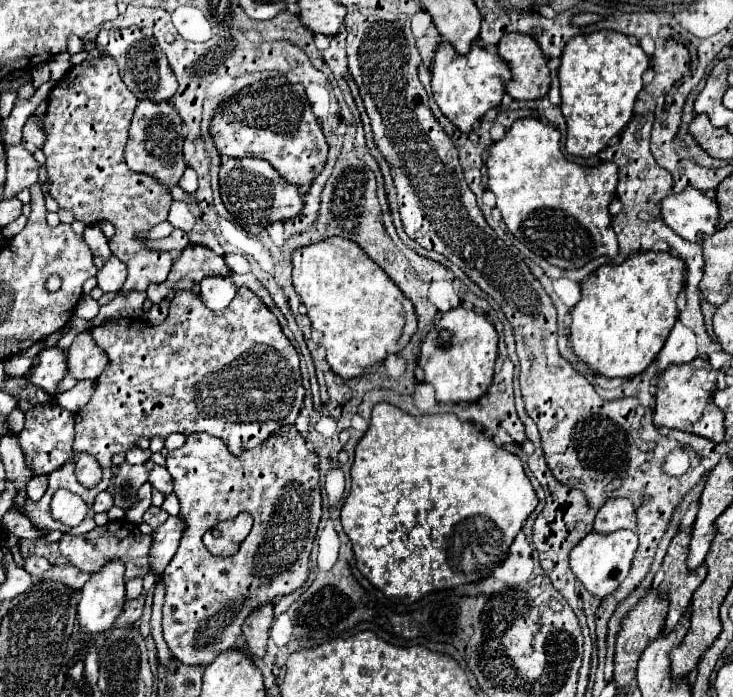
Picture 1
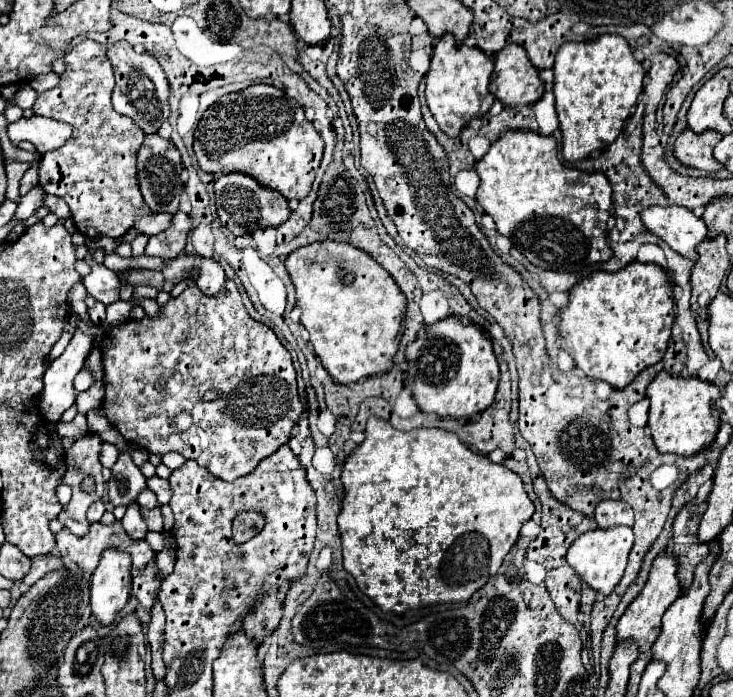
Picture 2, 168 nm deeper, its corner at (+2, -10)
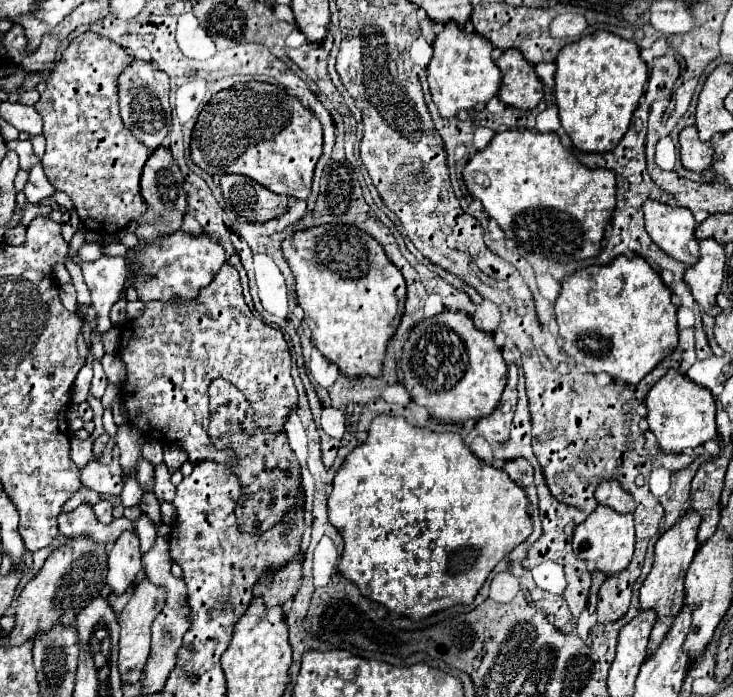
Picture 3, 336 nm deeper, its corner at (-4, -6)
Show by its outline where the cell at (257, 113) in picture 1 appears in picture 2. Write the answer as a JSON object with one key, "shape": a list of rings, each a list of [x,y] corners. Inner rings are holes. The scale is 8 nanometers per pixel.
{"shape":[[[256,84],[242,92],[222,96],[216,104],[212,104],[204,112],[200,124],[194,132],[194,152],[196,152],[198,164],[204,172],[210,172],[210,174],[244,172],[244,174],[258,178],[258,182],[262,182],[264,186],[278,190],[288,200],[292,200],[292,198],[302,200],[310,192],[316,172],[320,168],[324,142],[322,142],[320,134],[314,130],[312,122],[306,120],[304,108],[298,104],[296,98],[290,98],[284,90],[280,90],[276,86]]]}

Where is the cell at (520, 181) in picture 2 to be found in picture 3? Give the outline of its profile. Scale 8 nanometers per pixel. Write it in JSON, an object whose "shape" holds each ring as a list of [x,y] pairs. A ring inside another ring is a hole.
{"shape":[[[536,130],[496,132],[490,144],[468,160],[462,176],[470,196],[482,202],[486,214],[498,222],[506,238],[528,248],[528,252],[542,254],[552,262],[578,262],[600,254],[604,228],[616,208],[616,176],[612,170],[590,170],[582,166],[568,150],[564,150],[558,134],[542,134]]]}

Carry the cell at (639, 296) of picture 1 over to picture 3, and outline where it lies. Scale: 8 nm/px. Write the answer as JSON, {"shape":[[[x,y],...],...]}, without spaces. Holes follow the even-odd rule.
{"shape":[[[616,256],[606,266],[588,266],[566,276],[562,280],[562,290],[556,298],[554,310],[560,336],[564,340],[564,352],[588,372],[608,372],[612,378],[618,378],[626,384],[638,384],[660,360],[672,354],[678,344],[676,306],[672,304],[672,292],[642,256]]]}

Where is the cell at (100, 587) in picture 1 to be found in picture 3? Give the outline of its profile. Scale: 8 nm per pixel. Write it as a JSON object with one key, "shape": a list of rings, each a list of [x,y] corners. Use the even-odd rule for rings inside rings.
{"shape":[[[124,532],[108,554],[108,586],[114,594],[124,594],[142,570],[140,542],[136,532]]]}

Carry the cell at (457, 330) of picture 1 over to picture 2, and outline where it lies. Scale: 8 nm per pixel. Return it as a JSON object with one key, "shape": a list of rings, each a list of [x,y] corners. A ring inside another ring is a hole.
{"shape":[[[446,318],[432,326],[426,326],[418,338],[406,348],[408,358],[408,376],[412,378],[412,394],[422,412],[434,412],[438,416],[454,416],[454,418],[470,418],[472,414],[484,412],[494,402],[494,392],[498,386],[498,362],[492,352],[492,342],[486,334],[474,326],[462,326],[458,318]]]}

